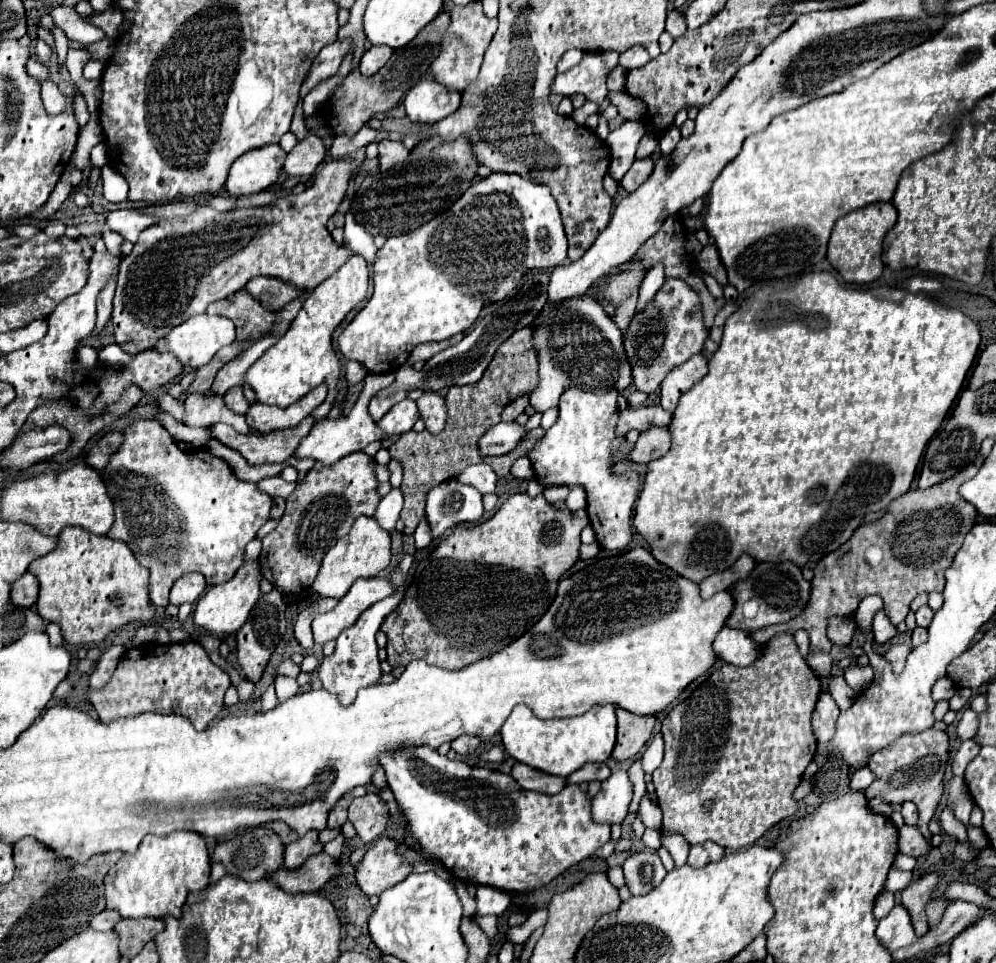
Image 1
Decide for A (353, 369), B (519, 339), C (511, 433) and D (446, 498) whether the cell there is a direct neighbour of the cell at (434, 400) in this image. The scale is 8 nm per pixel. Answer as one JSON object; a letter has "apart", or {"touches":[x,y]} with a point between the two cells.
{"A":"apart","B":{"touches":[445,420]},"C":"apart","D":"apart"}

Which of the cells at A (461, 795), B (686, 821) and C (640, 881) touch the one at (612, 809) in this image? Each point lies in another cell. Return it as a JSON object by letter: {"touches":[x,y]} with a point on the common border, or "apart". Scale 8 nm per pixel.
{"A":{"touches":[594,819]},"B":"apart","C":"apart"}

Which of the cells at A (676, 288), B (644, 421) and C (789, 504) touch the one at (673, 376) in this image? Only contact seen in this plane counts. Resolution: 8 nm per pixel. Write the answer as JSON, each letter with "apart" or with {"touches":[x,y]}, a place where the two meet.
{"A":{"touches":[676,365]},"B":{"touches":[664,409]},"C":{"touches":[694,385]}}

